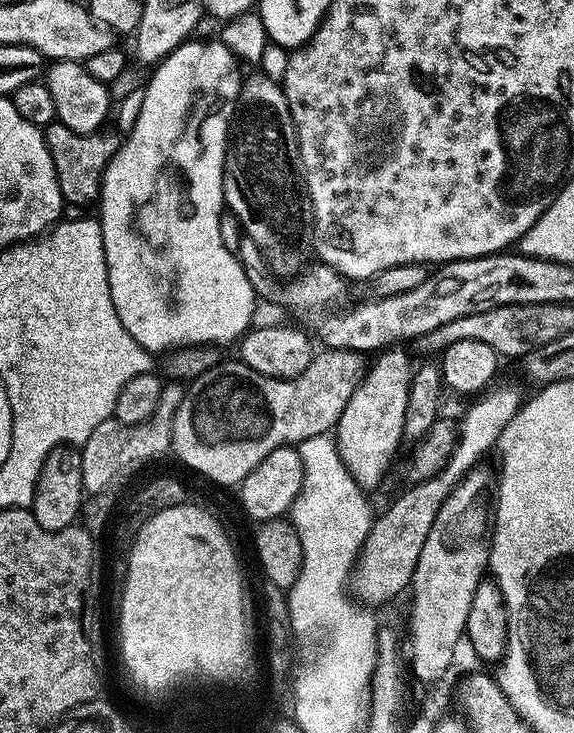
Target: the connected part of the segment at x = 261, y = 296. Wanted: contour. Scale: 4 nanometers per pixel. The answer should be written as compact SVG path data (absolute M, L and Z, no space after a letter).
M241 235L236 253L257 299L263 303L278 305L285 310L290 309L291 316L293 314L297 319L295 321L303 324L307 329L313 330L312 328L320 327L322 321L336 308L343 309L346 306L344 304L348 298L349 283L340 272L335 271L326 263L318 262L316 266L311 265L290 281L275 280L272 273L260 265L262 262L261 252L249 236Z

